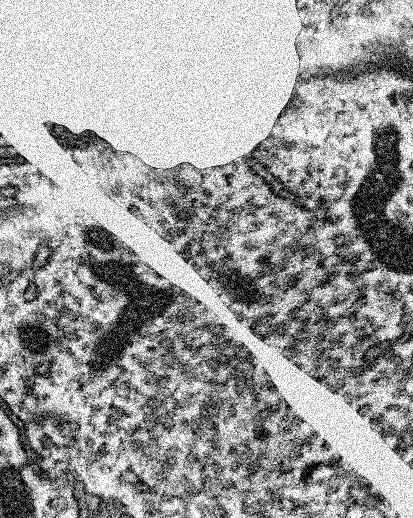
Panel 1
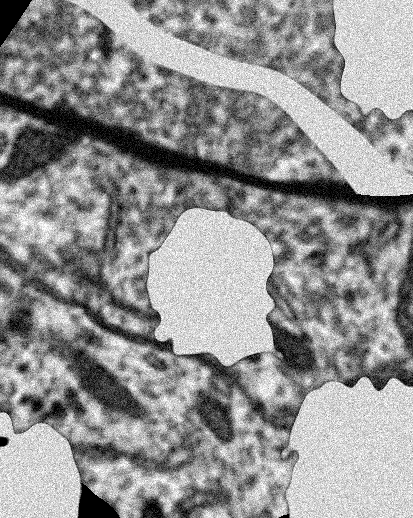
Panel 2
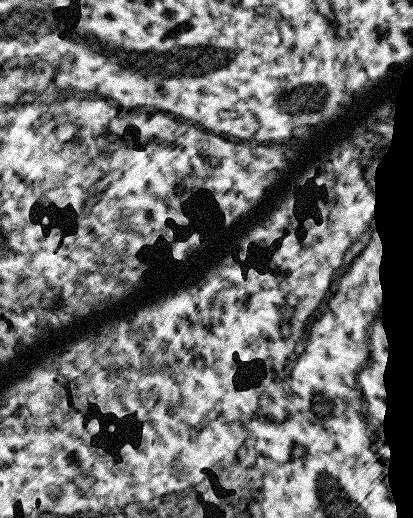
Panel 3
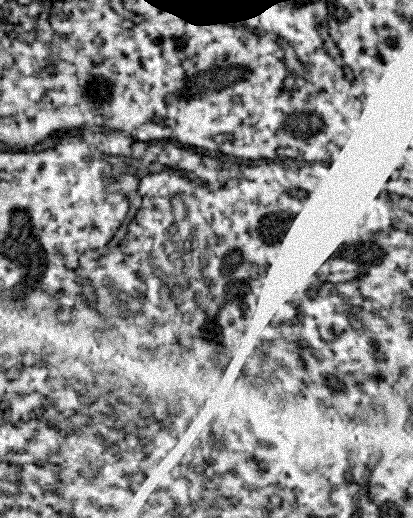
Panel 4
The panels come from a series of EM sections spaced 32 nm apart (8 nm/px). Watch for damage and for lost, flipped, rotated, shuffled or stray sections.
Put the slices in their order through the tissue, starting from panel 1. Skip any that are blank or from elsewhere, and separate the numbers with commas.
1, 4, 2, 3

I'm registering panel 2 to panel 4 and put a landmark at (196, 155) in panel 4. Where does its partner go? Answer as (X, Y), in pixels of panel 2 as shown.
(136, 334)

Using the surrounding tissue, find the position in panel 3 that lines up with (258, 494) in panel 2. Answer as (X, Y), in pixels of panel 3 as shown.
(376, 60)

